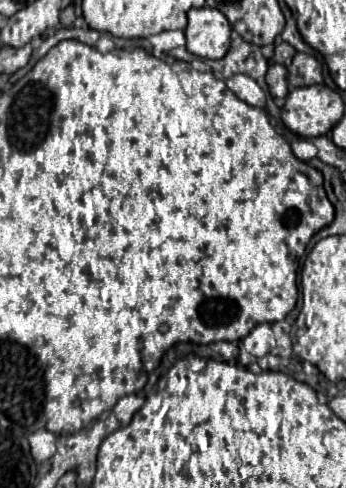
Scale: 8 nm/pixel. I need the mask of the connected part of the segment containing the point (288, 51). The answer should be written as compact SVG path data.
M281 42L279 46L275 46L273 62L277 62L277 64L283 64L283 66L289 66L289 62L291 62L293 54L295 54L295 48L293 48L291 44L287 44L287 42Z

